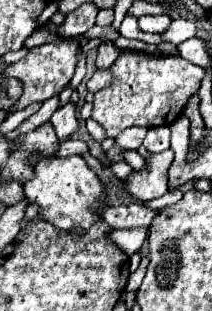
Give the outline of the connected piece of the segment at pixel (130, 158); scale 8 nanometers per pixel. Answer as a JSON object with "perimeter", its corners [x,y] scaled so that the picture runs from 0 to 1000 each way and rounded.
{"perimeter":[[[642,482],[585,489],[580,505],[590,521],[642,550],[693,540],[684,511]]]}

